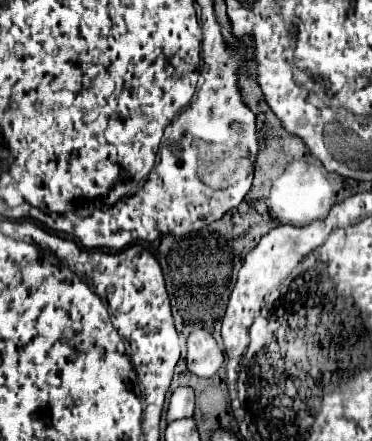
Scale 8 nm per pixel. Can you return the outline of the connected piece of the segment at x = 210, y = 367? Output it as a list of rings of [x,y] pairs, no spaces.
[[[195,330],[187,338],[187,368],[201,376],[211,378],[223,364],[223,352],[207,330]]]

